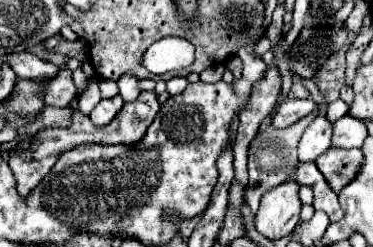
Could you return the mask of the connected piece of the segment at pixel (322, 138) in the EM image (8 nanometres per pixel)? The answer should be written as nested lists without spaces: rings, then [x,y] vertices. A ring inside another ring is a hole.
[[[320,112],[312,124],[304,130],[300,144],[298,144],[298,160],[316,160],[332,146],[332,122]]]

